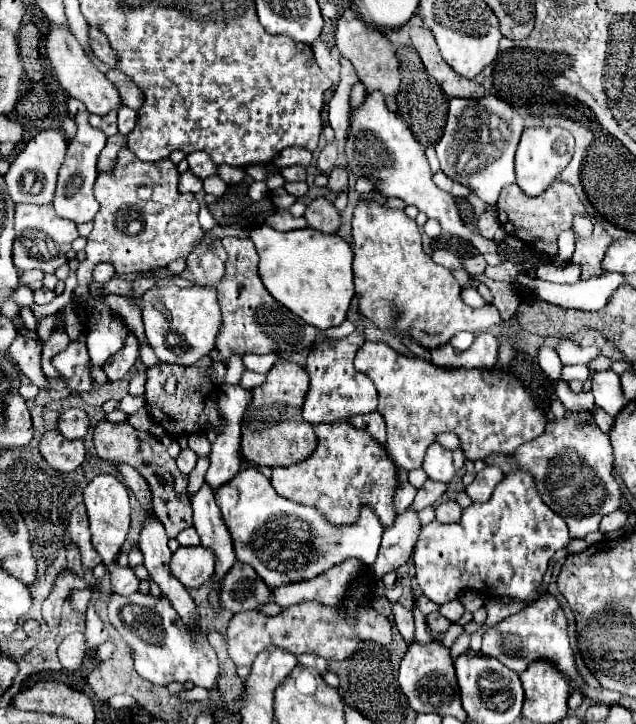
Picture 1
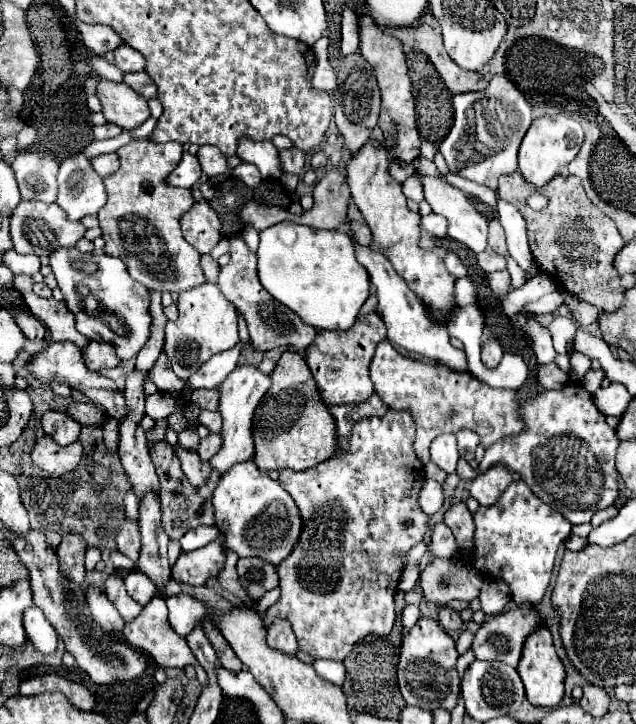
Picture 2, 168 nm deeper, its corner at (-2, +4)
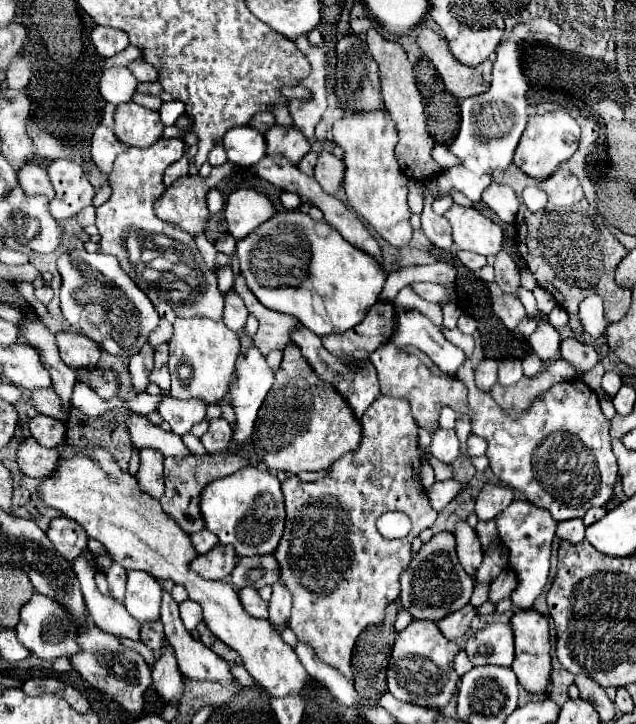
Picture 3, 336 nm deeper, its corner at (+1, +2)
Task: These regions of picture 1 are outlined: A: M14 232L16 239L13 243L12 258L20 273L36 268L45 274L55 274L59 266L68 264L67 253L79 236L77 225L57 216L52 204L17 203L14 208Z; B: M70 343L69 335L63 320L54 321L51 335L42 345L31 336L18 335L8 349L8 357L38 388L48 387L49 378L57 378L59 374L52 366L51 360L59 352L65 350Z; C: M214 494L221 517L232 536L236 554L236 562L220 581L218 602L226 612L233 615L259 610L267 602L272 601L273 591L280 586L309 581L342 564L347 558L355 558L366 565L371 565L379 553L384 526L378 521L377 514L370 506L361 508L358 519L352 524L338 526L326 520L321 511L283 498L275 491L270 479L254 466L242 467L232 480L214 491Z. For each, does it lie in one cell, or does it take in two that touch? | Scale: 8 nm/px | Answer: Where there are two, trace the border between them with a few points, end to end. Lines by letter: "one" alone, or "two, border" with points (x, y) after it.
A: one
B: two, border (42, 345), (39, 363), (45, 377)
C: two, border (236, 561), (247, 563), (272, 592)

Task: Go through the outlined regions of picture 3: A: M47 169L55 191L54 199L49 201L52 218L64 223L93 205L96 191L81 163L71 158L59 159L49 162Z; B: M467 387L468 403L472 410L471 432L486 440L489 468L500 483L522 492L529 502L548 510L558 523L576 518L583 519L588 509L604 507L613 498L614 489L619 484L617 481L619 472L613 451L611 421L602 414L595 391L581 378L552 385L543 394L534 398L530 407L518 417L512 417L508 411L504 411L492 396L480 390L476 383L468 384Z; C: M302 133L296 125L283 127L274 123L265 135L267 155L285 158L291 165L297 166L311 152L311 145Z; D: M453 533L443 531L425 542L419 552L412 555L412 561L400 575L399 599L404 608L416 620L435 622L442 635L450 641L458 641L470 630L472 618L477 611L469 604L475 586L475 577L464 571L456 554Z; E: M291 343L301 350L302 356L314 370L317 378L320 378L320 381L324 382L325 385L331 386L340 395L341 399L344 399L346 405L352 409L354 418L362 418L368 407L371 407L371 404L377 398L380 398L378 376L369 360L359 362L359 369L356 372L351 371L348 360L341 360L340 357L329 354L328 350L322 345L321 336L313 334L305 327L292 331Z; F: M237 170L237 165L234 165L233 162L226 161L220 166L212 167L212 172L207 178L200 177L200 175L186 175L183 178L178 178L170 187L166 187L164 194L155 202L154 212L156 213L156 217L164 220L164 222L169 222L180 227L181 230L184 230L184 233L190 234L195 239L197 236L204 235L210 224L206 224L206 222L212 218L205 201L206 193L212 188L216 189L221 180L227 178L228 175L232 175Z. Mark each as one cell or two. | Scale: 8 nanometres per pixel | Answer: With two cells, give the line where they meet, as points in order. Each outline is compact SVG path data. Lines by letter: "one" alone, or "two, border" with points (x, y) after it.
A: one
B: one
C: one
D: two, border (468, 604), (451, 611), (435, 622)
E: one
F: one

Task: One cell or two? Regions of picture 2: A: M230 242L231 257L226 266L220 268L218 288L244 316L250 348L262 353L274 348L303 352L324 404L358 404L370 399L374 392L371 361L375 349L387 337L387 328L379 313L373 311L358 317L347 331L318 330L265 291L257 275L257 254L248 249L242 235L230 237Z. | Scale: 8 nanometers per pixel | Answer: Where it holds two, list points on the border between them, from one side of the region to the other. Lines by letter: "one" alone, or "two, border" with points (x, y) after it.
A: two, border (318, 330), (312, 341), (305, 352)

